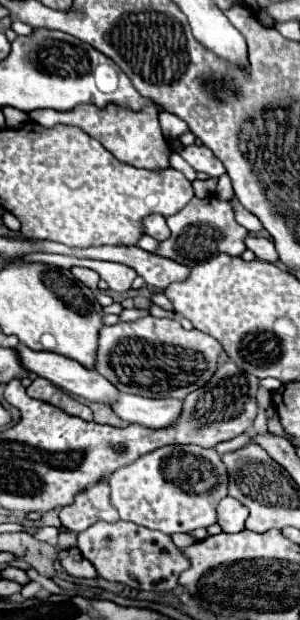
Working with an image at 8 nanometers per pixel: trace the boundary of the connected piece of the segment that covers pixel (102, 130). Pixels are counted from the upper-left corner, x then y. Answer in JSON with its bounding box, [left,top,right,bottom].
[30,103,170,171]

